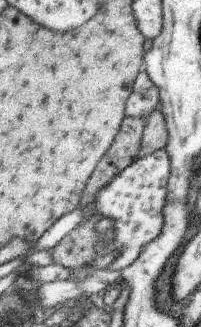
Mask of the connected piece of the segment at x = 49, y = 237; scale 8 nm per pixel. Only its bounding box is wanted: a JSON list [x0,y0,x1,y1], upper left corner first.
[35,148,170,271]

